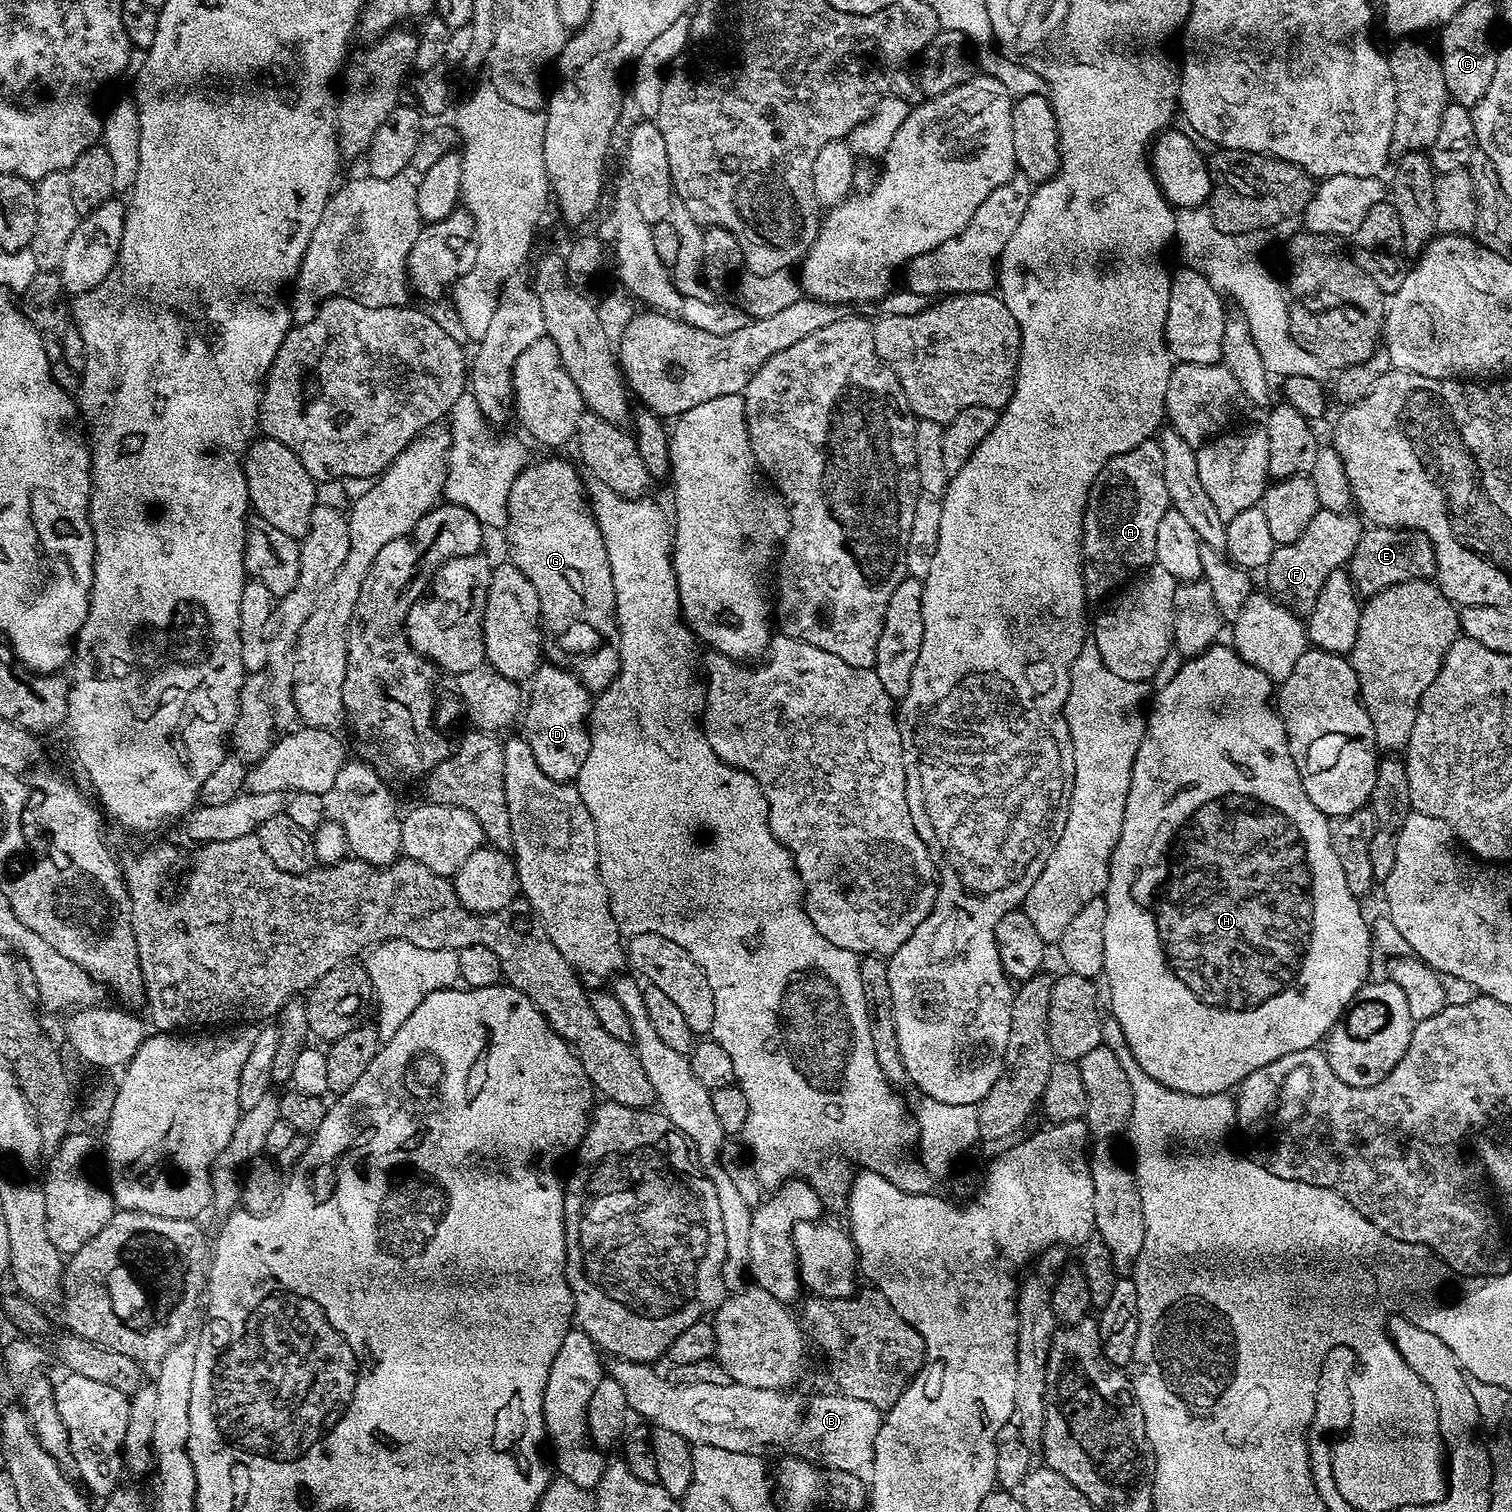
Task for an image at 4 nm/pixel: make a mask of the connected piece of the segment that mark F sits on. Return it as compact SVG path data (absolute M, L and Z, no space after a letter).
M1321 508L1314 514L1314 518L1310 518L1310 526L1302 530L1302 538L1298 538L1298 542L1279 545L1272 551L1272 557L1266 565L1267 591L1272 599L1293 615L1307 617L1314 610L1314 602L1318 602L1322 582L1330 578L1335 568L1347 565L1365 531L1359 515L1351 511L1335 512Z

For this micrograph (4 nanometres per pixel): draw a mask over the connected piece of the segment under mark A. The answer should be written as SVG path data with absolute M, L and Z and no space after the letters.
M1155 439L1144 440L1134 446L1134 450L1109 458L1088 489L1088 505L1084 511L1080 535L1084 590L1089 597L1104 596L1111 588L1119 589L1129 579L1128 572L1139 573L1156 564L1154 542L1158 542L1158 522L1162 522L1169 510L1166 478L1162 478L1162 450Z

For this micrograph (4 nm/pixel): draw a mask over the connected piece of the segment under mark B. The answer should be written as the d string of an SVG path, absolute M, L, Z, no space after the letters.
M613 1359L610 1376L622 1386L626 1402L649 1425L682 1434L689 1444L718 1446L721 1450L760 1456L771 1448L785 1448L785 1453L810 1460L836 1472L857 1474L871 1469L874 1438L882 1423L881 1409L850 1398L836 1396L788 1396L784 1390L758 1390L754 1386L682 1386L672 1384L655 1372L652 1364Z

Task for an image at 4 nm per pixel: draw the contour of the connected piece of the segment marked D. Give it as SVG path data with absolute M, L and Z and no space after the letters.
M551 662L541 663L536 675L530 681L532 693L527 693L526 707L522 712L524 732L522 738L530 746L534 754L534 762L538 762L542 774L559 784L575 781L582 770L582 762L586 762L586 754L590 754L590 721L592 718L593 693L582 686L582 682L567 668L560 668Z

